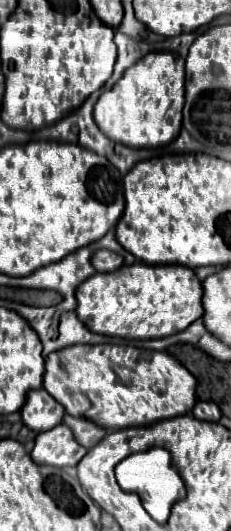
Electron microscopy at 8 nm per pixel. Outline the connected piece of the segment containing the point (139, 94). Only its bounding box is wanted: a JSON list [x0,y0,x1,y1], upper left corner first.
[94,52,184,148]

